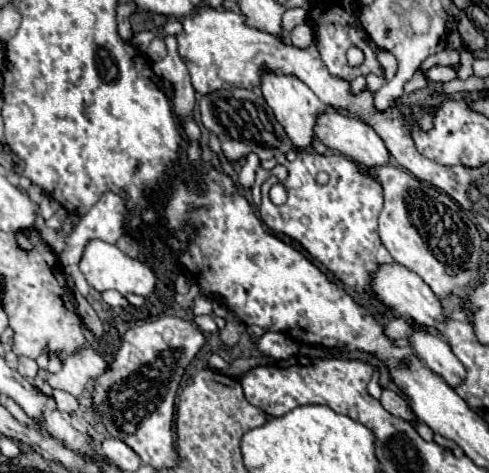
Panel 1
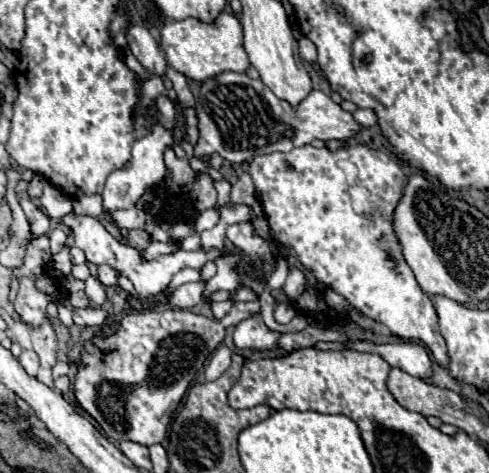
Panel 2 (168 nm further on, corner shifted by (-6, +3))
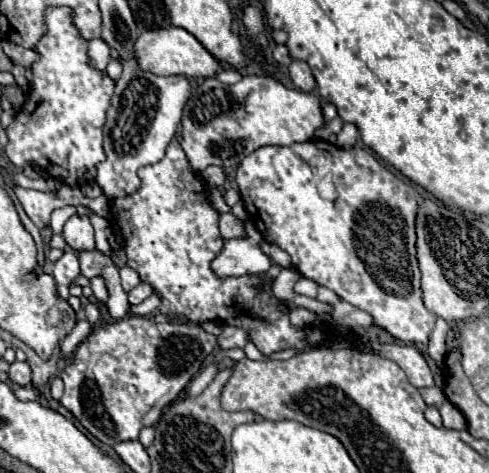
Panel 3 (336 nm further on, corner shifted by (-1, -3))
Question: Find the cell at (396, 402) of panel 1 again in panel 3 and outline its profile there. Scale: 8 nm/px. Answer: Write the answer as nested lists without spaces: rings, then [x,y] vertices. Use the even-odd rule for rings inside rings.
[[[433,386],[433,388],[421,388],[419,390],[421,392],[421,396],[423,396],[423,400],[429,404],[429,406],[441,406],[447,398],[445,398],[445,392],[439,388],[439,386]]]

